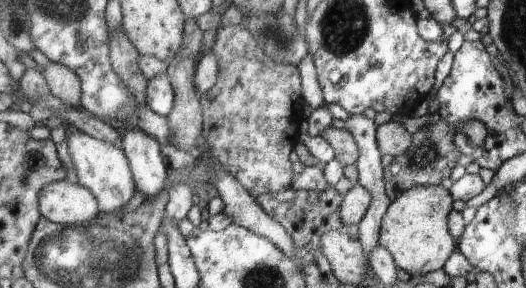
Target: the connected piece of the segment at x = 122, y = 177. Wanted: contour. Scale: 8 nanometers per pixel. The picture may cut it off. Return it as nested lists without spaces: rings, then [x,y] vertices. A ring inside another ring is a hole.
[[[80,131],[72,133],[67,143],[77,183],[87,187],[97,196],[100,214],[112,214],[124,208],[137,190],[134,173],[125,150]]]

